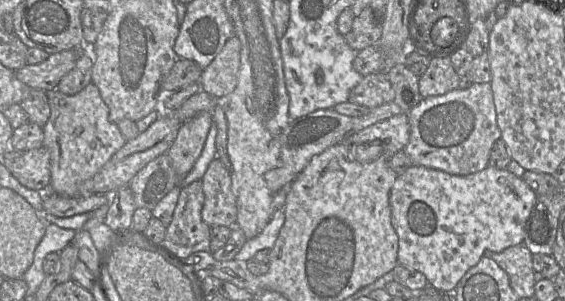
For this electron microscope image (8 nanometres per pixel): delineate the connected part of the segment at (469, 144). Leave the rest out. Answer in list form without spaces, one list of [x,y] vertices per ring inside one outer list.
[[[472,83],[443,95],[422,97],[408,113],[410,137],[404,147],[414,165],[451,175],[470,175],[489,165],[493,144],[501,137],[491,83]]]

